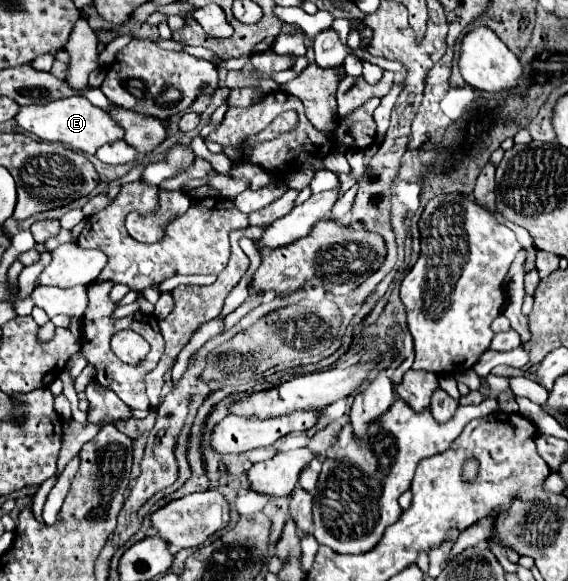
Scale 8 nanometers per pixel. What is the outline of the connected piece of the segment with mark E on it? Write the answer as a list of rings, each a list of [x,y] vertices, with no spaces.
[[[72,96],[62,98],[56,102],[48,102],[44,106],[26,106],[20,108],[20,114],[16,116],[18,126],[28,130],[30,134],[42,138],[44,142],[58,142],[66,144],[78,152],[84,154],[96,154],[100,146],[104,146],[110,140],[122,140],[124,128],[104,110],[90,104],[84,96]]]

